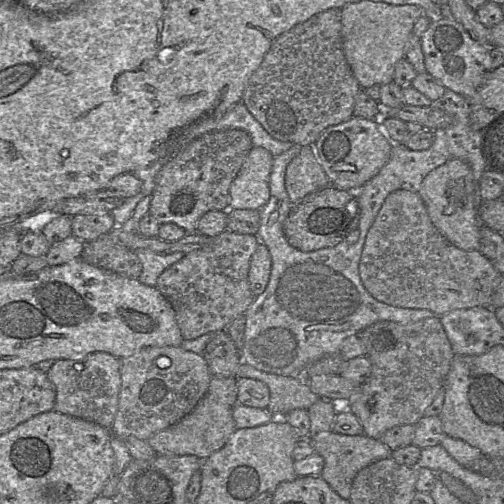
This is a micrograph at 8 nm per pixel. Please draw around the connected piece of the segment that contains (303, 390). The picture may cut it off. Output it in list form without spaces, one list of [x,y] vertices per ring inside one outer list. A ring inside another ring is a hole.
[[[242,362],[237,377],[248,377],[264,382],[270,391],[268,409],[275,418],[284,418],[294,409],[308,409],[319,397],[299,376],[285,376],[269,373]]]

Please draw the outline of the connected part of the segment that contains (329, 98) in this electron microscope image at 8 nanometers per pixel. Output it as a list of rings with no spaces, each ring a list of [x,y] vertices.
[[[329,9],[314,15],[307,21],[295,25],[289,31],[278,36],[272,43],[258,69],[251,75],[241,101],[253,117],[261,124],[265,131],[274,139],[283,142],[290,142],[298,146],[313,145],[319,135],[327,127],[345,122],[353,116],[355,97],[362,88],[357,79],[354,77],[350,66],[346,61],[342,48],[341,30],[342,22],[340,9]]]

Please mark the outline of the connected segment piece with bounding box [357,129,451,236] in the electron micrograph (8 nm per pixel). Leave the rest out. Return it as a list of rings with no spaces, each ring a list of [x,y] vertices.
[[[444,129],[432,130],[434,142],[430,148],[421,151],[413,151],[404,144],[393,144],[391,155],[381,170],[364,184],[358,191],[357,197],[361,209],[358,225],[360,236],[367,235],[370,227],[379,213],[386,197],[396,190],[408,190],[417,193],[424,177],[433,169],[441,166],[451,159],[449,150],[450,138]]]

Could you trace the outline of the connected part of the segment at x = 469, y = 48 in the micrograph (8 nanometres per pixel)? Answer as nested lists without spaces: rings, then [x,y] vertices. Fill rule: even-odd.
[[[434,19],[421,36],[426,71],[446,89],[472,99],[487,72],[489,46],[473,39],[454,19]]]

